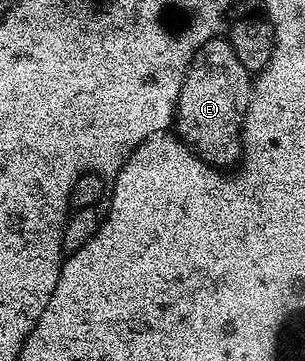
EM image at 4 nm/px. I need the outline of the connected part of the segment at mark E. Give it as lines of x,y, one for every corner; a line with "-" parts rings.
226,38
210,39
197,49
181,85
173,127
178,138
204,159
208,167
231,169
242,160
241,136
252,86
252,72
241,65
237,53
233,53
233,45

